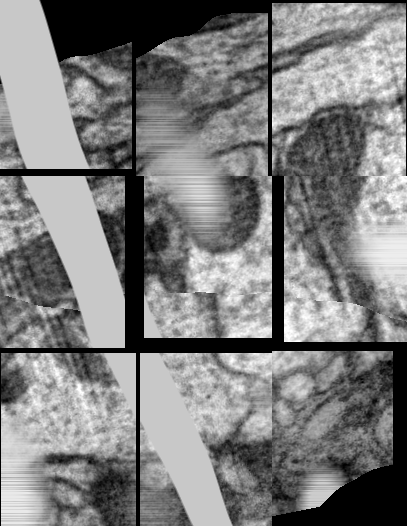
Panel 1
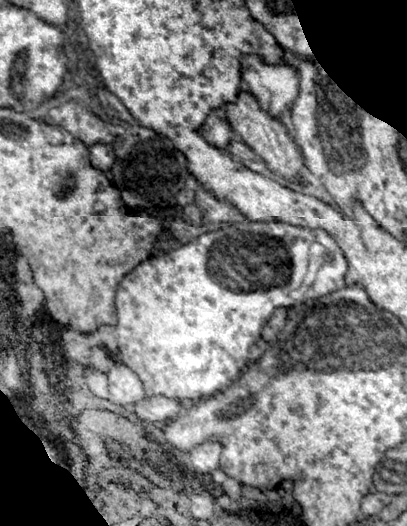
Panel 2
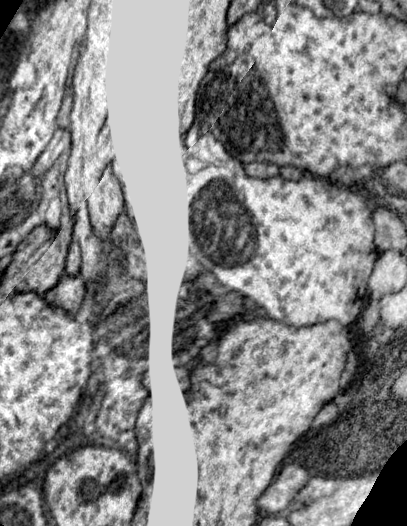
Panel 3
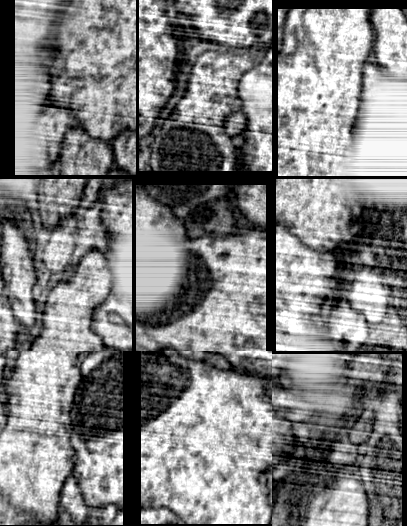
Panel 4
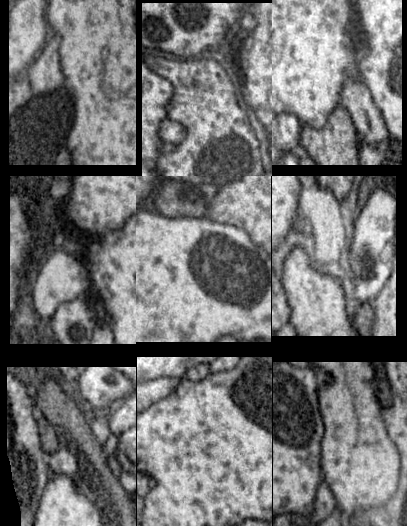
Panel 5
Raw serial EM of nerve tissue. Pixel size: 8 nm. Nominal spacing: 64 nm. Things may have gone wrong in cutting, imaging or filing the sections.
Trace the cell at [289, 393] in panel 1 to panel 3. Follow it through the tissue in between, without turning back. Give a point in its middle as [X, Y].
[390, 272]

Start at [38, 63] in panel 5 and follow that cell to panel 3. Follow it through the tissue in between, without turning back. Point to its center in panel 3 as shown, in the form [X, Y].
[280, 494]

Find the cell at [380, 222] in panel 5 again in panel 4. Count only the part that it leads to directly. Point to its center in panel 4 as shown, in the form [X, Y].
[16, 262]

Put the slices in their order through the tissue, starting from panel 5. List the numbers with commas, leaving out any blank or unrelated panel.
5, 4, 3, 2, 1

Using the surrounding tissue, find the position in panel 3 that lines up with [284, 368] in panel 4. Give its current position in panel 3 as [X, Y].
[362, 206]

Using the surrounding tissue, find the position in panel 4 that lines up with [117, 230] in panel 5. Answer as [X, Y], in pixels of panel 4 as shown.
[302, 241]

